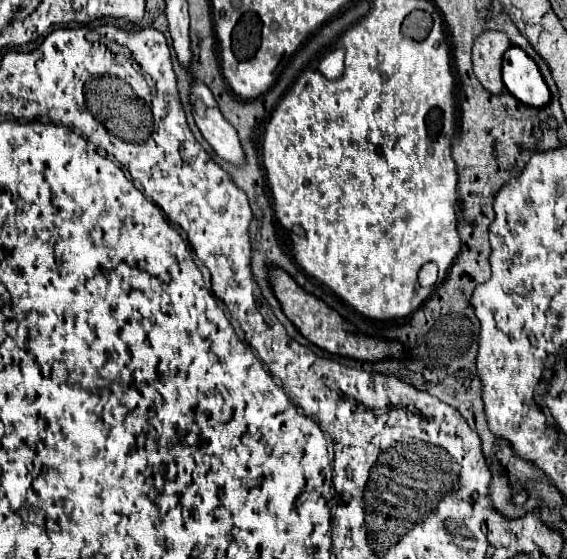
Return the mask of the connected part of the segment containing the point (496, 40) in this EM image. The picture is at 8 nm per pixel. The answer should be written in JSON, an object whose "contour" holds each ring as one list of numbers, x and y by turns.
{"contour":[[484,30,472,46,472,64,474,74,480,84,492,92,500,94,504,90,502,82,502,56,510,48,510,40,504,32]]}

